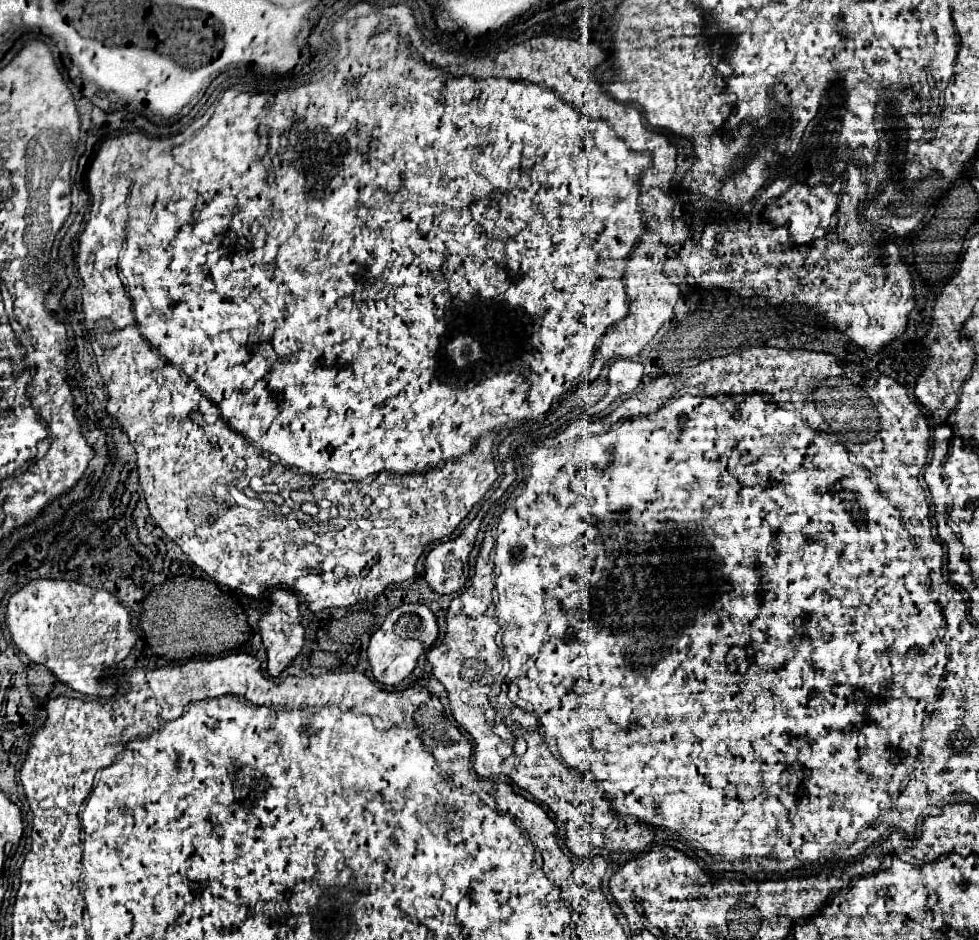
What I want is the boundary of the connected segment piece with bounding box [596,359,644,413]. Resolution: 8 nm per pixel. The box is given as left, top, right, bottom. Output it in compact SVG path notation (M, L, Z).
M616 361L610 365L610 373L608 373L608 393L604 395L604 399L600 399L596 403L596 413L604 411L614 399L618 399L620 395L628 395L632 393L638 383L642 381L642 369L644 365L640 361Z

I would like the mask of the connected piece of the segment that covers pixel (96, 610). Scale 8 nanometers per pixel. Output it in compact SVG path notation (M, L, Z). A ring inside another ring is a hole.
M34 579L14 593L6 605L6 627L14 645L30 661L48 667L72 689L98 697L110 697L116 691L112 681L98 681L102 671L122 661L136 643L130 613L114 595L60 579Z

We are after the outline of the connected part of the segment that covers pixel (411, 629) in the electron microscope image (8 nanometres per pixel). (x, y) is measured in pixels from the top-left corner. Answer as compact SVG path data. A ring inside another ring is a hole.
M404 603L388 613L380 629L376 629L368 643L368 663L372 667L372 675L382 685L396 685L402 679L406 679L412 669L416 667L418 657L432 647L432 643L438 637L438 625L434 613L428 609L428 605L420 603Z

